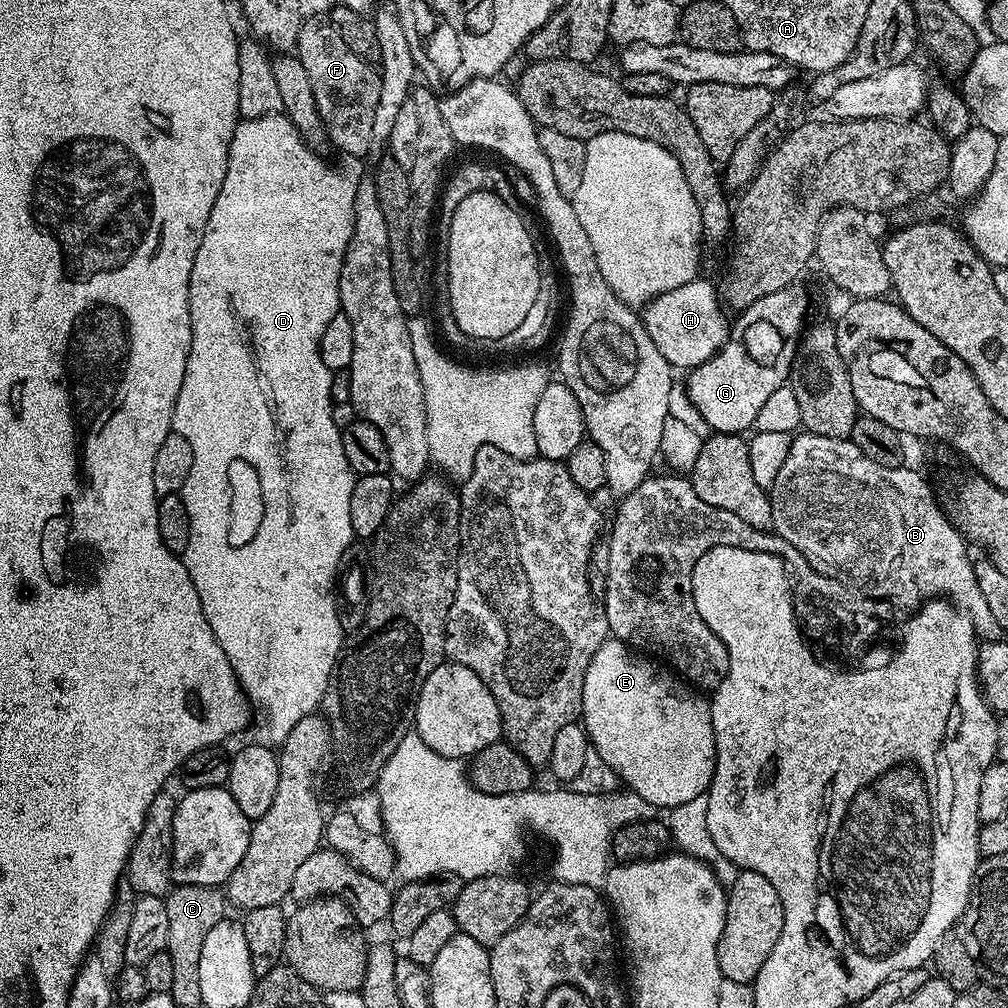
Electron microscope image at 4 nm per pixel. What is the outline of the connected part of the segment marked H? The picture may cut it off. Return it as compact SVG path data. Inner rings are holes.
M697 278L686 282L686 286L666 290L666 294L649 300L647 304L643 305L642 319L646 334L654 342L654 346L658 346L658 350L662 350L662 358L666 358L666 362L670 362L673 369L695 370L701 364L709 363L712 357L720 351L721 346L727 342L730 320L724 317L724 312L726 313L726 308L718 295L717 285L711 284L710 281L703 280L703 278Z

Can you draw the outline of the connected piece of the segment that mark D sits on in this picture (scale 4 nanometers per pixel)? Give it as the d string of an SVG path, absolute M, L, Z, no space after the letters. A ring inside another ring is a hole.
M286 115L241 119L237 123L234 138L228 147L226 178L222 178L222 190L218 190L218 198L210 210L202 242L194 258L194 270L190 270L192 341L190 354L186 358L182 390L178 390L172 411L172 431L186 438L186 442L190 442L190 450L194 450L194 462L182 489L186 514L190 514L190 542L182 553L182 559L194 582L194 590L198 590L198 602L202 602L202 614L210 630L214 630L214 638L218 638L226 658L230 658L241 689L264 715L265 724L260 728L259 739L269 746L283 744L290 730L294 730L302 718L313 715L318 706L324 703L332 666L342 651L342 629L340 616L336 612L338 569L342 550L354 542L350 526L350 494L354 494L358 477L350 462L346 462L346 450L342 450L340 437L342 429L334 426L331 417L333 373L320 357L320 339L322 330L330 326L330 318L340 311L338 282L352 233L354 194L358 180L357 177L347 176L340 168L328 168L327 162L315 156L308 147L309 141L300 135Z

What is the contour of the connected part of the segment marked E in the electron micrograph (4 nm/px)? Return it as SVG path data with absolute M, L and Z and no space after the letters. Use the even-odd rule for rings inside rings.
M609 638L605 640L602 646L598 646L598 650L594 654L594 658L590 658L590 666L586 670L586 678L582 686L582 710L580 711L584 731L588 734L588 742L590 748L602 756L606 765L610 766L628 788L640 800L645 800L648 804L653 804L656 808L667 810L674 806L682 806L682 802L690 802L690 798L698 798L707 793L712 775L714 774L714 766L716 765L716 747L714 746L714 726L712 725L712 705L707 699L704 700L700 696L701 693L695 687L689 686L673 669L667 666L661 666L655 659L649 658L647 655L641 654L628 645L622 643L621 640Z

